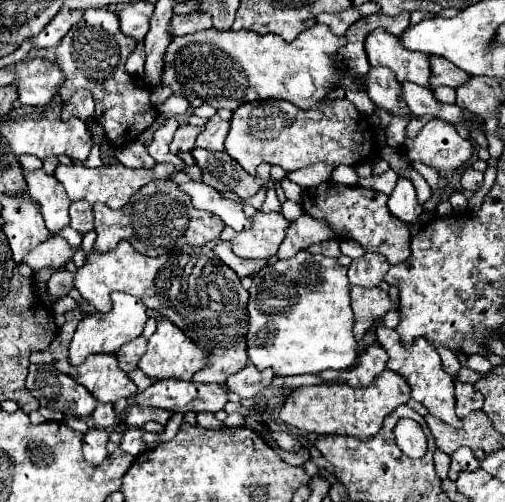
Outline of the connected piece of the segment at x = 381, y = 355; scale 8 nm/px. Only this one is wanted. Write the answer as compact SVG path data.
M375 343L363 355L359 355L359 363L353 369L345 369L339 373L335 370L325 370L320 376L322 379L343 377L347 385L367 387L385 369L385 363L387 363L387 353L383 351L383 347L379 347L379 343Z

